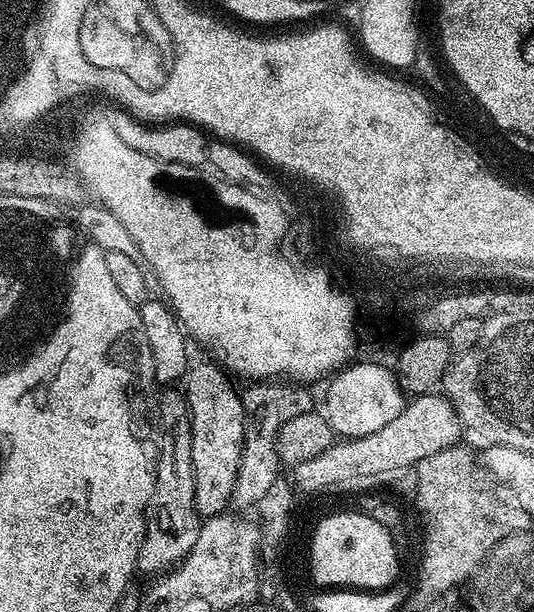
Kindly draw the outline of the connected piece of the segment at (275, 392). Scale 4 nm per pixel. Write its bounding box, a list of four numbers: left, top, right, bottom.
[232,378,313,508]

